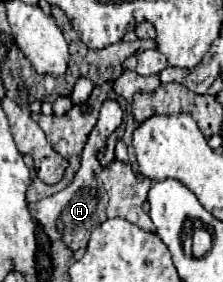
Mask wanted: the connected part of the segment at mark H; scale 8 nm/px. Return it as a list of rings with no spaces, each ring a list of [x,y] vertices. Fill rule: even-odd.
[[[106,100],[100,108],[100,116],[98,122],[94,126],[94,130],[88,136],[88,142],[82,150],[82,166],[76,172],[74,180],[70,182],[70,186],[66,186],[64,190],[60,190],[58,194],[52,194],[48,198],[42,198],[38,202],[30,202],[30,214],[32,218],[36,218],[44,232],[50,236],[50,240],[62,240],[70,250],[78,250],[84,248],[88,242],[88,234],[102,224],[106,218],[114,218],[114,216],[122,216],[124,220],[140,226],[146,232],[154,232],[156,226],[152,224],[150,216],[142,210],[142,204],[146,202],[146,194],[152,186],[152,182],[144,176],[136,176],[130,168],[130,164],[122,164],[118,160],[114,160],[108,168],[102,168],[100,162],[96,160],[96,152],[104,148],[106,138],[122,124],[122,110],[120,104],[114,100]],[[112,192],[120,192],[120,198],[114,198],[116,194]]]

